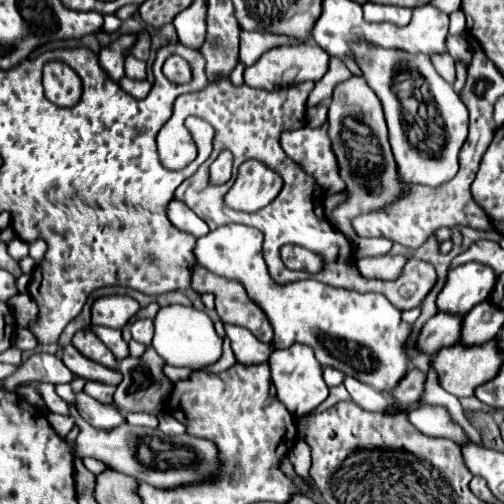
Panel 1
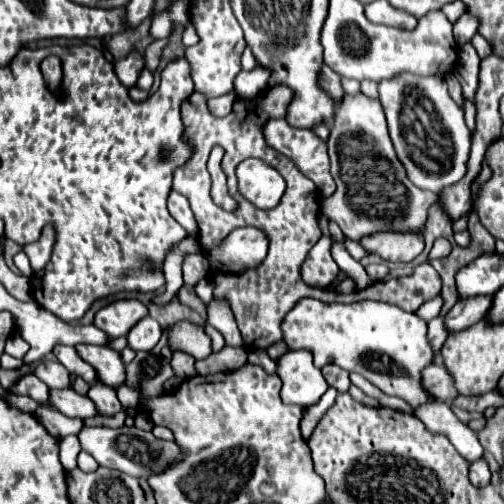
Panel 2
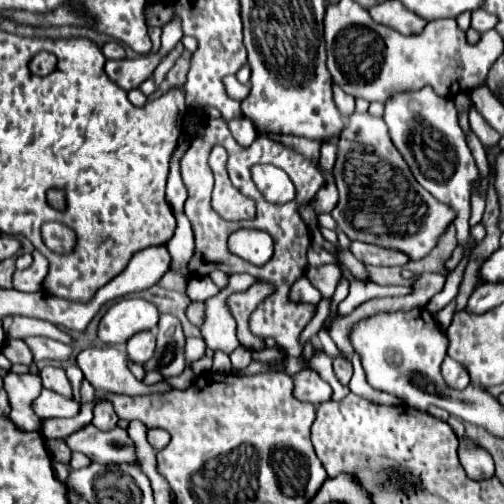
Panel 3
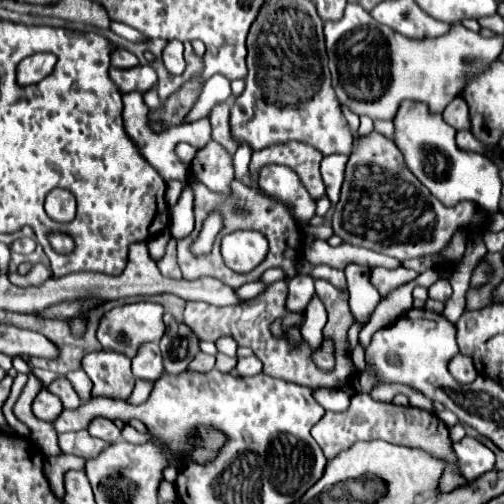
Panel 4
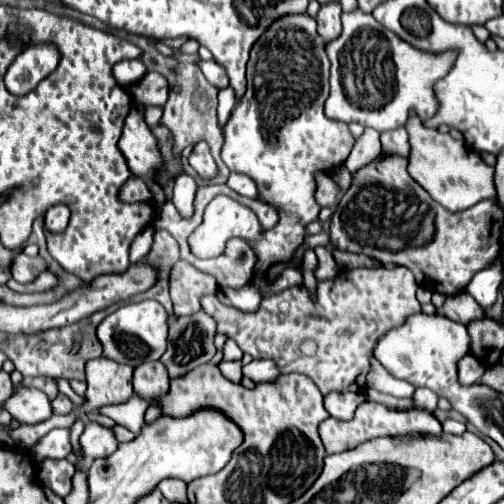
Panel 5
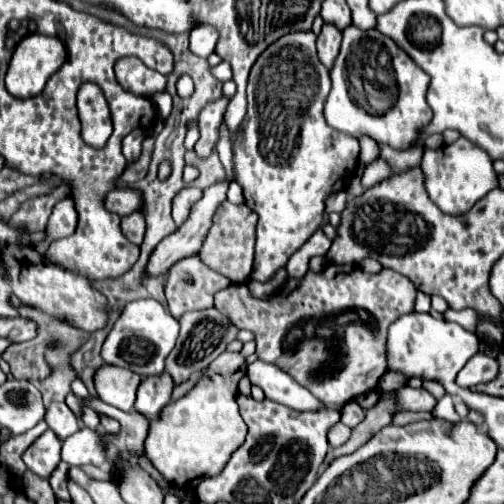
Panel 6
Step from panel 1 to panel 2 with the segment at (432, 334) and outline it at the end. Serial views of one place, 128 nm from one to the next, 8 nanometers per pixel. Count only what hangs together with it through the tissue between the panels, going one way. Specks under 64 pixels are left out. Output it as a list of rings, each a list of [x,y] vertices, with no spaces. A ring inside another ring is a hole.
[[[470,296],[458,300],[456,306],[446,314],[446,328],[454,332],[476,324],[476,320],[482,320],[486,316],[486,312],[492,306],[492,300],[494,296]]]

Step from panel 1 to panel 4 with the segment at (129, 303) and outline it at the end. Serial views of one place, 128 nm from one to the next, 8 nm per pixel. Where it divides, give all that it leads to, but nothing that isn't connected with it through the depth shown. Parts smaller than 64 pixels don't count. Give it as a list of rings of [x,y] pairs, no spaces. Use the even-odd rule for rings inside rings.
[[[136,302],[136,304],[126,304],[126,306],[112,308],[110,312],[106,312],[102,316],[96,338],[98,338],[98,342],[102,344],[104,350],[120,352],[120,354],[124,354],[128,358],[134,358],[142,344],[160,342],[160,338],[164,334],[162,314],[164,314],[164,308],[160,304],[156,304],[156,302]]]

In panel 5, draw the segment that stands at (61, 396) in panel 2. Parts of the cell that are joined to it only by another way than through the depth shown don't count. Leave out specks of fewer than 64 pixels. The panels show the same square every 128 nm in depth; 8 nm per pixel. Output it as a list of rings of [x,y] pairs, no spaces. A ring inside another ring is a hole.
[[[14,386],[10,398],[4,402],[4,410],[20,424],[40,424],[52,416],[50,400],[42,390],[28,386]]]

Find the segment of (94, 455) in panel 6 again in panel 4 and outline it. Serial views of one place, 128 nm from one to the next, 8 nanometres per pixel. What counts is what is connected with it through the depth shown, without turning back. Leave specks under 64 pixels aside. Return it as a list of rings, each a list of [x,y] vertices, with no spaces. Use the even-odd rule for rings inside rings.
[[[96,418],[96,420],[92,420],[90,426],[88,426],[88,432],[90,432],[92,438],[100,438],[100,440],[104,440],[108,444],[114,444],[120,438],[120,430],[108,418]]]

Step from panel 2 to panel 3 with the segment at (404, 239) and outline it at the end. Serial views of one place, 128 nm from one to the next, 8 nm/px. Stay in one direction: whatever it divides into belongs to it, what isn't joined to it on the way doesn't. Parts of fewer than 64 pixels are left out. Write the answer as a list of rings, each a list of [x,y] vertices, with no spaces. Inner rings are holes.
[[[352,242],[350,252],[364,264],[370,266],[404,266],[408,262],[408,256],[402,252],[392,252],[386,248],[376,248],[372,244],[364,242]]]

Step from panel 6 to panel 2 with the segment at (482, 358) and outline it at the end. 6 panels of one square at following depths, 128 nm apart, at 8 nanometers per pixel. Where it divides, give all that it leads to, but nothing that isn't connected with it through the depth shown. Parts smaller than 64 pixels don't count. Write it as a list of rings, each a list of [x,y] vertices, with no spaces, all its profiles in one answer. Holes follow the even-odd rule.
[[[434,362],[424,370],[424,388],[428,388],[428,392],[432,392],[436,400],[444,400],[444,402],[454,400],[458,396],[454,378],[440,362]]]

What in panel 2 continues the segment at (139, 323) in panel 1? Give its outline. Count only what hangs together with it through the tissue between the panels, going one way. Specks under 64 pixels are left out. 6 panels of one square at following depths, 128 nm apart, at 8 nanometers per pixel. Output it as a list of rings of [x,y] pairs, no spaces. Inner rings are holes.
[[[146,316],[144,320],[140,320],[140,324],[136,324],[136,328],[132,328],[132,332],[128,334],[128,348],[132,348],[134,352],[140,350],[152,350],[156,346],[156,342],[162,336],[162,328],[160,324]]]

